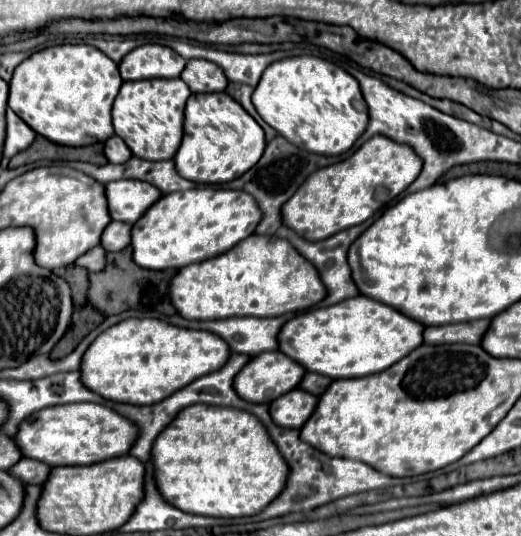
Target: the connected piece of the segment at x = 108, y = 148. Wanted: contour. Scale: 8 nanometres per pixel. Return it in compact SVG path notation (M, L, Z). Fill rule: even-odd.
M112 135L104 143L104 153L106 153L106 157L108 157L110 163L124 163L124 161L128 161L132 157L130 149L126 147L126 143L120 137L116 137L116 135Z

